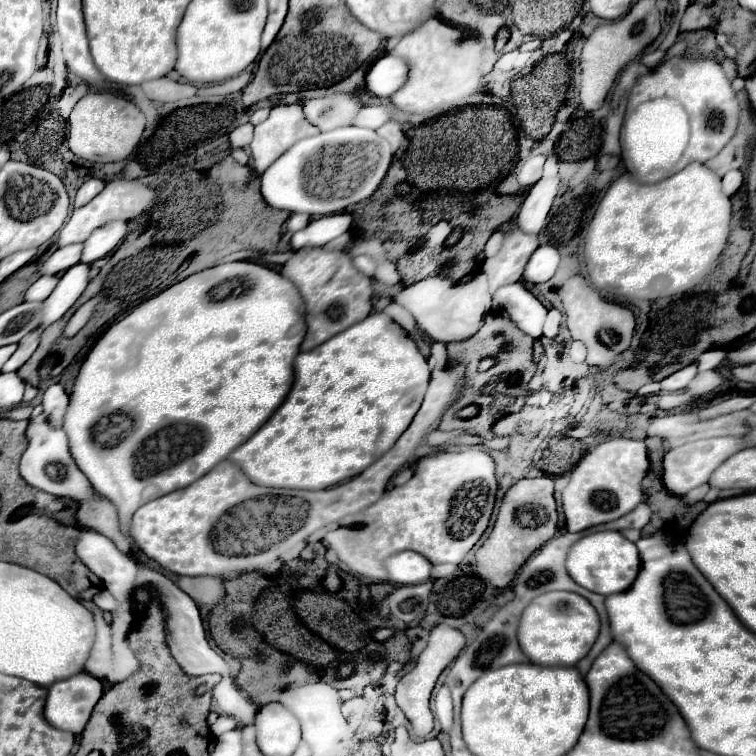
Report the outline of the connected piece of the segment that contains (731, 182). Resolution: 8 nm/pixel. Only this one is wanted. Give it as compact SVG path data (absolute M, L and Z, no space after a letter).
M739 169L729 171L729 173L723 177L723 193L729 195L729 197L731 197L741 185L743 185L743 173L741 173Z

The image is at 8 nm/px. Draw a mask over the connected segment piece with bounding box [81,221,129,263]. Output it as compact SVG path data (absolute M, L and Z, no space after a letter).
M115 221L115 223L107 223L103 225L103 229L97 229L87 241L85 241L85 249L83 249L83 263L93 263L97 259L103 259L105 255L109 255L125 237L129 235L129 225L123 221Z

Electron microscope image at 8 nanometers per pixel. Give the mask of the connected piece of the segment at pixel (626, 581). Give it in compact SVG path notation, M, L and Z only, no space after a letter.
M599 531L599 533L579 539L571 547L565 567L571 575L571 579L577 581L581 587L607 597L607 595L623 593L633 585L633 581L639 573L641 561L639 561L635 543L625 539L619 531Z

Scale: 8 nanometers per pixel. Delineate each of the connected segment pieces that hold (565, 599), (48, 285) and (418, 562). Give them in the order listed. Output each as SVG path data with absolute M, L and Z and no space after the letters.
M551 591L535 597L521 615L519 645L527 659L537 665L575 665L599 637L599 615L581 595L569 591Z
M55 275L55 277L41 277L41 279L37 279L29 289L27 289L27 293L25 293L25 301L45 301L51 293L53 293L53 289L55 289L55 285L59 283L59 275Z
M401 551L387 559L389 583L393 585L413 585L431 579L433 563L415 551Z

